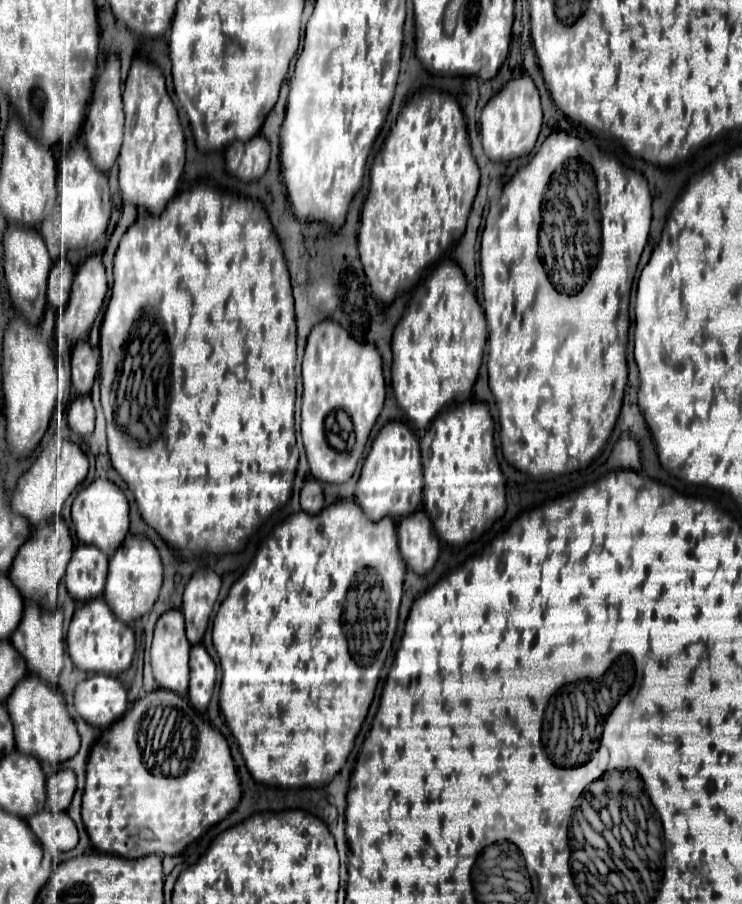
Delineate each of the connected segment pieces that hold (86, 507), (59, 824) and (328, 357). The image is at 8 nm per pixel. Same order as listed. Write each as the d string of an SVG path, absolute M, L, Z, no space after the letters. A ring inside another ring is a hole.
M97 478L89 486L81 488L77 498L73 500L73 526L81 544L97 546L103 554L113 556L115 550L123 544L129 530L129 504L125 494L109 480Z
M43 810L37 816L31 816L27 824L41 842L41 846L49 852L69 852L79 842L77 828L67 812L53 814L49 810Z
M325 320L317 324L309 338L303 358L303 404L301 404L301 436L311 466L311 474L319 482L343 484L347 482L357 462L363 456L369 434L383 410L385 400L385 380L381 370L381 356L373 344L361 344L353 340L337 322ZM345 410L353 422L355 446L349 454L341 454L331 448L325 438L325 418L335 412Z

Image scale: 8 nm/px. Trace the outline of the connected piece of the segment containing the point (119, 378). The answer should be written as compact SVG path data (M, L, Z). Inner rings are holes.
M197 184L187 192L181 192L175 200L169 202L161 216L145 216L139 212L137 222L123 234L121 244L113 260L113 288L111 300L101 326L101 368L99 368L99 386L101 386L101 406L107 420L107 448L111 464L117 474L125 480L129 490L135 496L139 514L147 526L151 526L173 554L181 560L197 558L203 552L211 550L211 556L223 556L239 552L247 546L253 530L281 504L291 496L293 480L299 466L299 450L295 444L295 314L293 314L293 294L287 264L277 244L277 236L269 224L269 218L263 206L253 204L245 198L225 196L221 190ZM141 344L139 370L123 376L121 366L123 358L129 356L129 348ZM137 378L135 384L147 386L119 386L123 380Z

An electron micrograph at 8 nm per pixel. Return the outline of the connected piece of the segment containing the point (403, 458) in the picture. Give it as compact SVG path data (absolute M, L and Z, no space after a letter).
M389 422L377 434L369 456L363 462L363 468L355 490L355 500L359 502L365 516L373 522L389 516L401 520L413 514L423 498L423 480L421 480L421 452L419 440L413 430L403 422Z

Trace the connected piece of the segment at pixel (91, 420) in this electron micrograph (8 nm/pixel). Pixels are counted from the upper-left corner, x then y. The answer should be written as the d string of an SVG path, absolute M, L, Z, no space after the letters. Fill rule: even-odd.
M89 394L77 396L75 402L69 406L67 424L81 438L93 434L93 428L95 428L95 408L93 408L93 402L91 402Z

